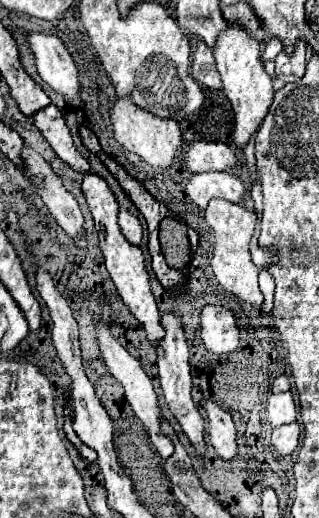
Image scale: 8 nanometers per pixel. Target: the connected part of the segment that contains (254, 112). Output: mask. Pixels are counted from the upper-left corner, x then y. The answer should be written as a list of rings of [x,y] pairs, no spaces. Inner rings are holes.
[[[228,25],[224,33],[220,33],[220,41],[214,49],[214,59],[218,65],[218,73],[222,79],[222,91],[228,97],[232,111],[234,111],[234,133],[232,141],[234,145],[244,151],[248,145],[250,137],[258,133],[270,105],[274,99],[274,89],[272,89],[272,79],[264,71],[264,65],[260,61],[260,45],[258,41],[238,25]]]

